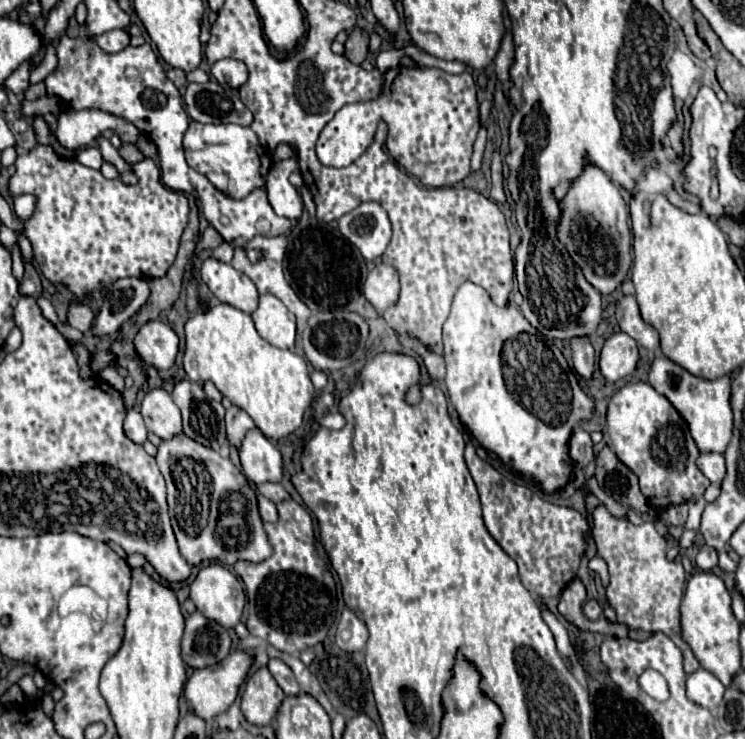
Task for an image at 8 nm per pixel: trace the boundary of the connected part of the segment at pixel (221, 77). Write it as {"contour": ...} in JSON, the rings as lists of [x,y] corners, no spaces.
{"contour":[[[224,58],[218,60],[212,66],[212,76],[220,82],[226,84],[230,88],[240,88],[246,80],[248,80],[248,68],[244,62],[234,60],[234,58]]]}

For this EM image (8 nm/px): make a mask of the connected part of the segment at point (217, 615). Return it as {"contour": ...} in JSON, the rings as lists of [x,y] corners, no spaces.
{"contour":[[[210,564],[202,568],[190,584],[190,600],[208,620],[230,630],[242,618],[246,594],[240,580],[228,568]]]}

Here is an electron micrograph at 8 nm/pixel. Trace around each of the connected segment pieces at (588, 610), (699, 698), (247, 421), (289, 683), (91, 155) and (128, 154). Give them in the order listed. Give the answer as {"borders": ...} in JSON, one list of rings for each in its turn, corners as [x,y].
{"borders":[[[[586,600],[584,606],[582,606],[582,612],[584,612],[584,616],[588,620],[598,620],[602,616],[602,608],[600,608],[600,604],[596,600]]],[[[698,668],[694,674],[688,676],[686,696],[692,702],[696,702],[698,706],[714,710],[722,702],[724,684],[712,672],[708,672],[704,668]]],[[[230,406],[226,410],[226,438],[232,446],[240,446],[242,444],[242,436],[246,436],[248,430],[254,428],[252,418],[238,406]]],[[[272,658],[268,662],[268,670],[274,676],[274,680],[278,682],[278,686],[284,690],[286,696],[298,696],[302,692],[300,686],[298,686],[298,682],[296,682],[296,678],[294,678],[294,674],[292,674],[292,670],[282,660]]],[[[88,146],[88,148],[80,150],[76,160],[88,168],[94,168],[94,170],[100,170],[100,166],[102,166],[102,154],[96,146]]],[[[122,144],[122,148],[120,148],[120,156],[122,156],[128,164],[138,164],[138,160],[144,160],[142,152],[140,152],[134,144]]]]}

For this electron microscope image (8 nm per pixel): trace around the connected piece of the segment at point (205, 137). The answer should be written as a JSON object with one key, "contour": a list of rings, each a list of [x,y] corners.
{"contour":[[[192,120],[184,134],[184,150],[188,164],[204,174],[216,190],[234,200],[242,200],[252,190],[264,188],[266,172],[272,166],[272,158],[266,154],[252,128],[240,124],[200,124]]]}

